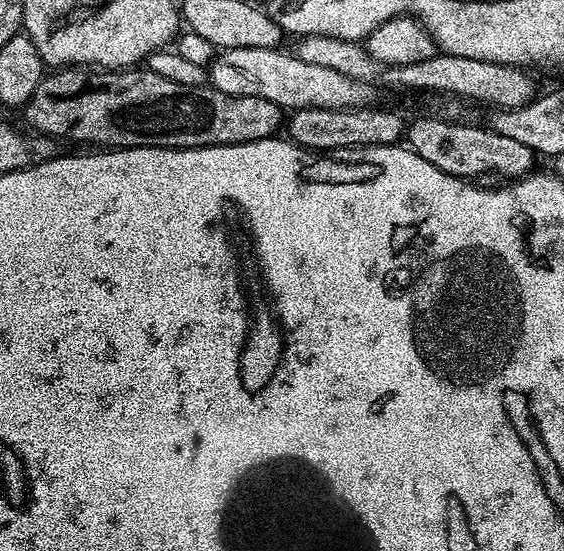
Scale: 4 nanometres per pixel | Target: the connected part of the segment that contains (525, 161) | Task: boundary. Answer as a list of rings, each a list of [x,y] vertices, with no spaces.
[[[418,119],[409,124],[404,136],[405,146],[416,152],[428,165],[436,165],[444,173],[454,175],[457,179],[477,180],[477,175],[490,175],[495,171],[498,175],[507,175],[507,180],[521,179],[533,172],[536,153],[528,145],[520,145],[520,141],[512,141],[512,137],[504,137],[498,131],[491,131],[489,126],[473,127],[470,123],[449,123],[446,119]]]

